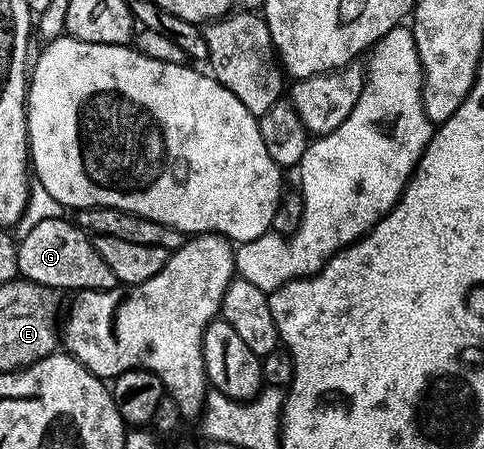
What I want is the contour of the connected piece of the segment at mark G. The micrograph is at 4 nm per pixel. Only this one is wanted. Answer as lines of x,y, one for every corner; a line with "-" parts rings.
64,216
43,220
19,239
16,247
16,269
19,277
43,286
52,286
57,292
109,291
118,286
114,272
110,272
106,260
98,256
95,241
88,231
81,230
75,221

